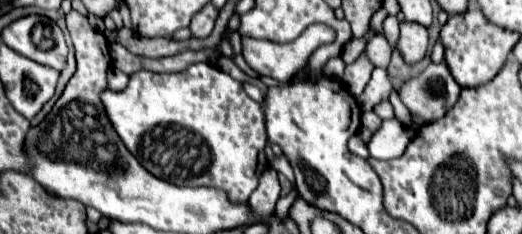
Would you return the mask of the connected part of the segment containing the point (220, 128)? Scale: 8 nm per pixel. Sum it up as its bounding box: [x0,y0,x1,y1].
[101,62,269,202]

